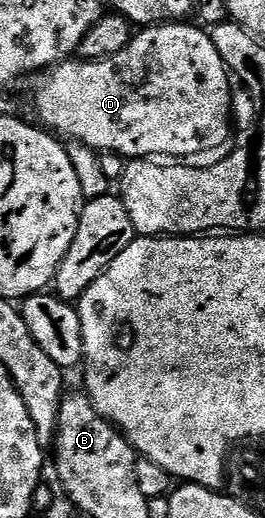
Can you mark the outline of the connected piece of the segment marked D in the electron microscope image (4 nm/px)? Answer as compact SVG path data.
M182 20L147 26L138 29L123 49L105 58L58 62L51 72L42 77L46 78L42 80L41 87L33 98L37 114L41 117L40 125L52 128L69 142L82 142L92 150L106 155L122 154L125 160L152 159L154 156L165 160L189 160L181 158L219 149L231 138L231 75L225 61L219 56L219 48L215 48L208 33L200 25L188 26L189 24Z

